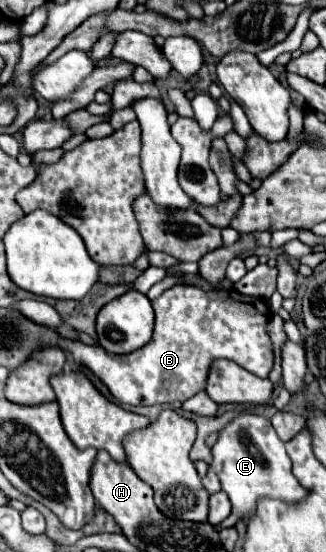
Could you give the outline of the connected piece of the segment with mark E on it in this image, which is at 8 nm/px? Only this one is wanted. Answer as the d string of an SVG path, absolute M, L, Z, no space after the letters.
M239 415L225 429L221 429L219 439L211 451L221 489L233 503L231 515L219 527L231 527L241 519L247 521L257 511L257 501L263 497L281 499L285 503L299 503L307 497L307 489L299 485L291 473L291 459L285 451L285 443L277 437L269 419L265 417Z

